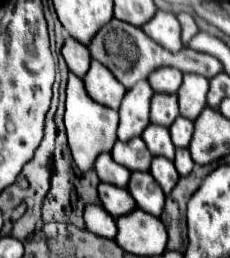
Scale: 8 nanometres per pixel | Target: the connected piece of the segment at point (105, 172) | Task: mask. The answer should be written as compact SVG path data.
M99 154L97 162L95 162L95 172L101 182L107 182L107 184L113 184L119 188L125 188L127 180L131 176L131 172L127 168L119 166L109 154Z

